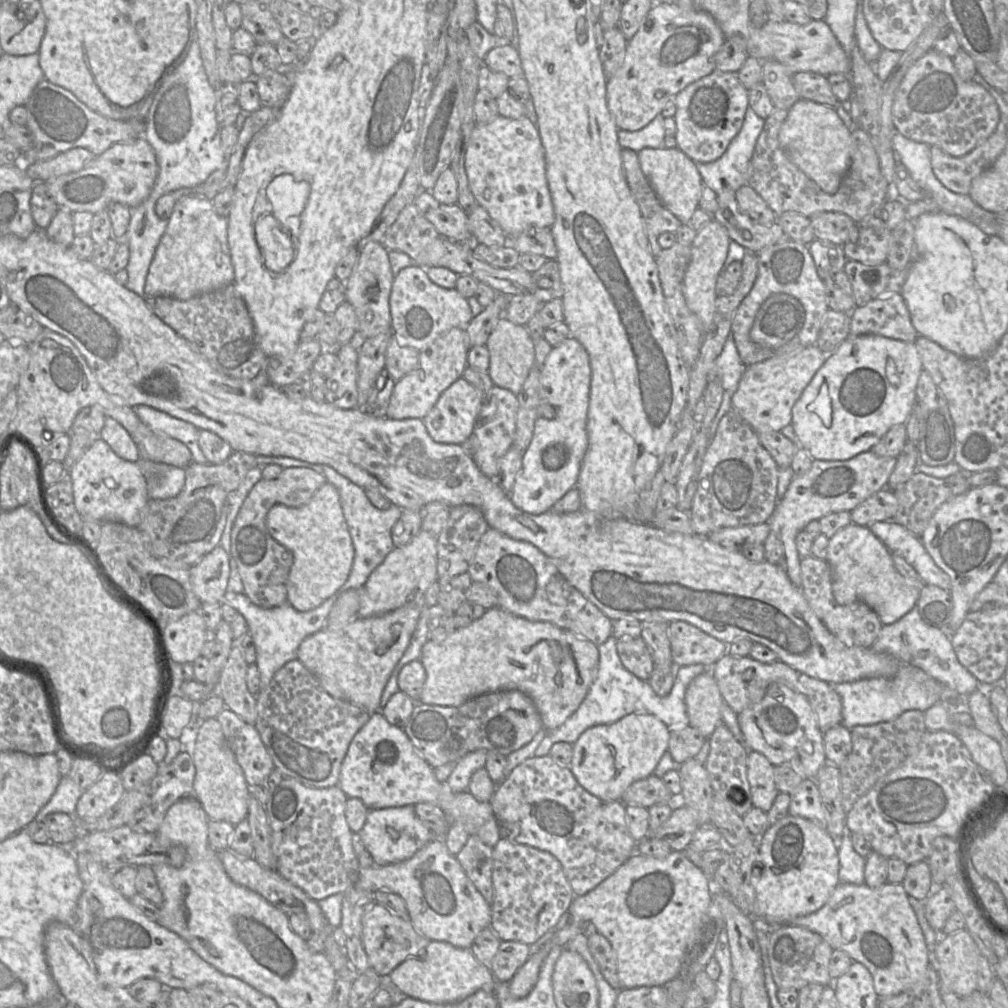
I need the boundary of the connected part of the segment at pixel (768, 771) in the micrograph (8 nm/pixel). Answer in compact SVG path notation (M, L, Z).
M749 750L747 778L753 806L767 813L779 794L774 781L774 765L763 754Z

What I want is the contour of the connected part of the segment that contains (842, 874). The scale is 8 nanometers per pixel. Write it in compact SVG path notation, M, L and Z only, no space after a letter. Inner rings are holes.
M849 833L838 840L839 880L843 883L861 885L865 883L865 858L854 849Z

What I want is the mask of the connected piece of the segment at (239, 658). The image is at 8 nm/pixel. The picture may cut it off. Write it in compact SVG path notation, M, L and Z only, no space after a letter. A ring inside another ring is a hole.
M233 646L221 670L217 693L229 708L245 722L254 725L257 719L256 696L250 693L246 683L248 663L239 646Z

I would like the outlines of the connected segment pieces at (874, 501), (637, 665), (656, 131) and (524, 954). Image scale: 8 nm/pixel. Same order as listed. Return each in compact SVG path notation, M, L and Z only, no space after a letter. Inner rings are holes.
M885 487L856 506L850 515L853 523L868 526L873 522L892 520L897 510L897 498Z
M623 637L616 643L617 652L623 666L637 678L647 681L655 668L651 651L639 637Z
M658 114L650 123L637 131L618 129L618 142L622 148L639 152L644 148L664 149L664 117Z
M501 941L490 967L495 980L509 982L529 955L529 945L518 941Z

